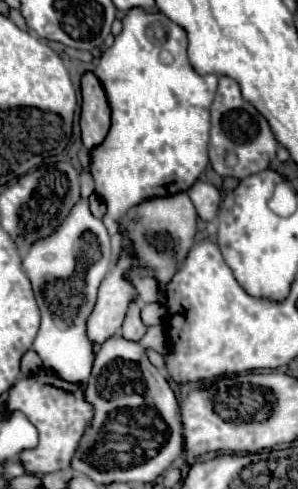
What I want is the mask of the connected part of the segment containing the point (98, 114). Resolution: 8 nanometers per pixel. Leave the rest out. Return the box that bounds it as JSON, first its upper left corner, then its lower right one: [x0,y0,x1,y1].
[81,72,111,150]

